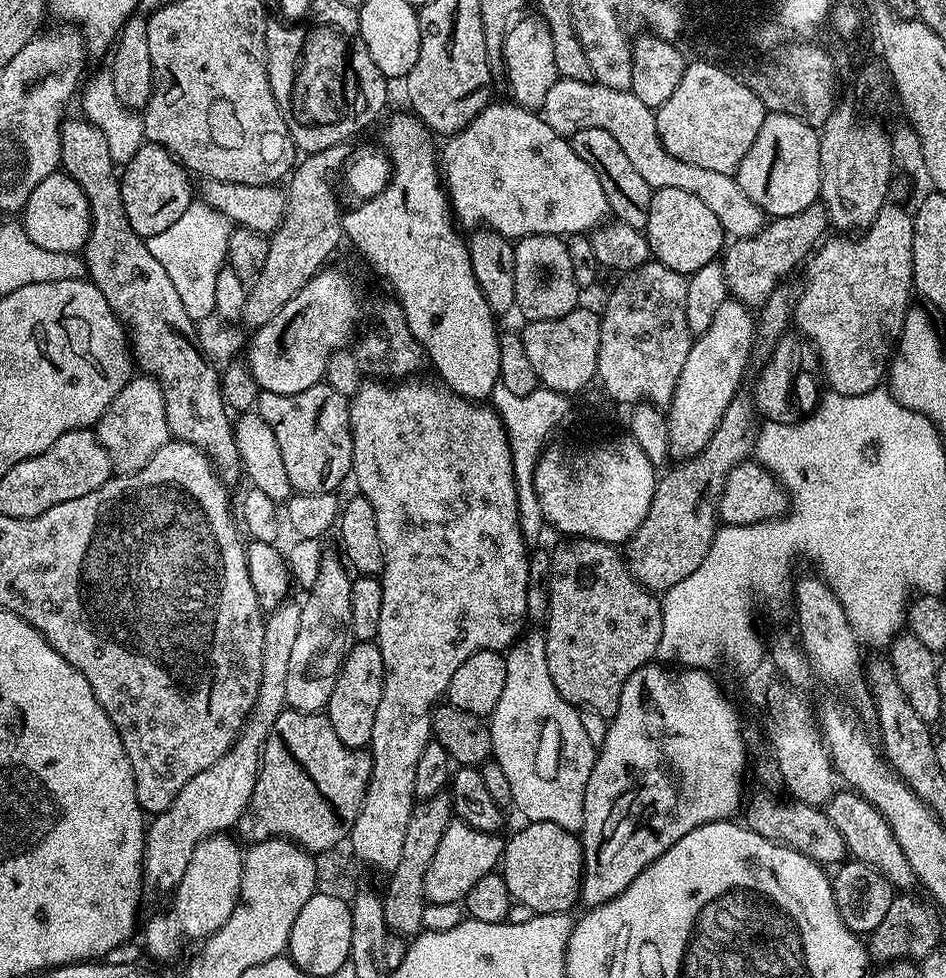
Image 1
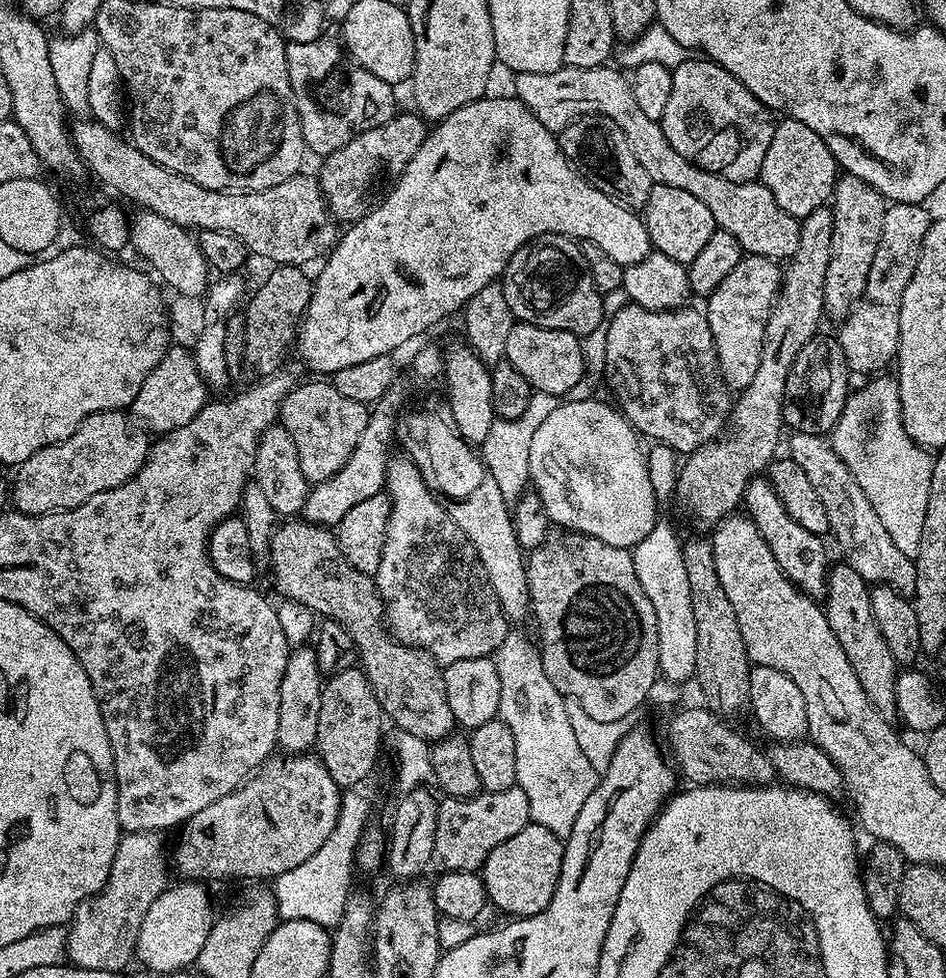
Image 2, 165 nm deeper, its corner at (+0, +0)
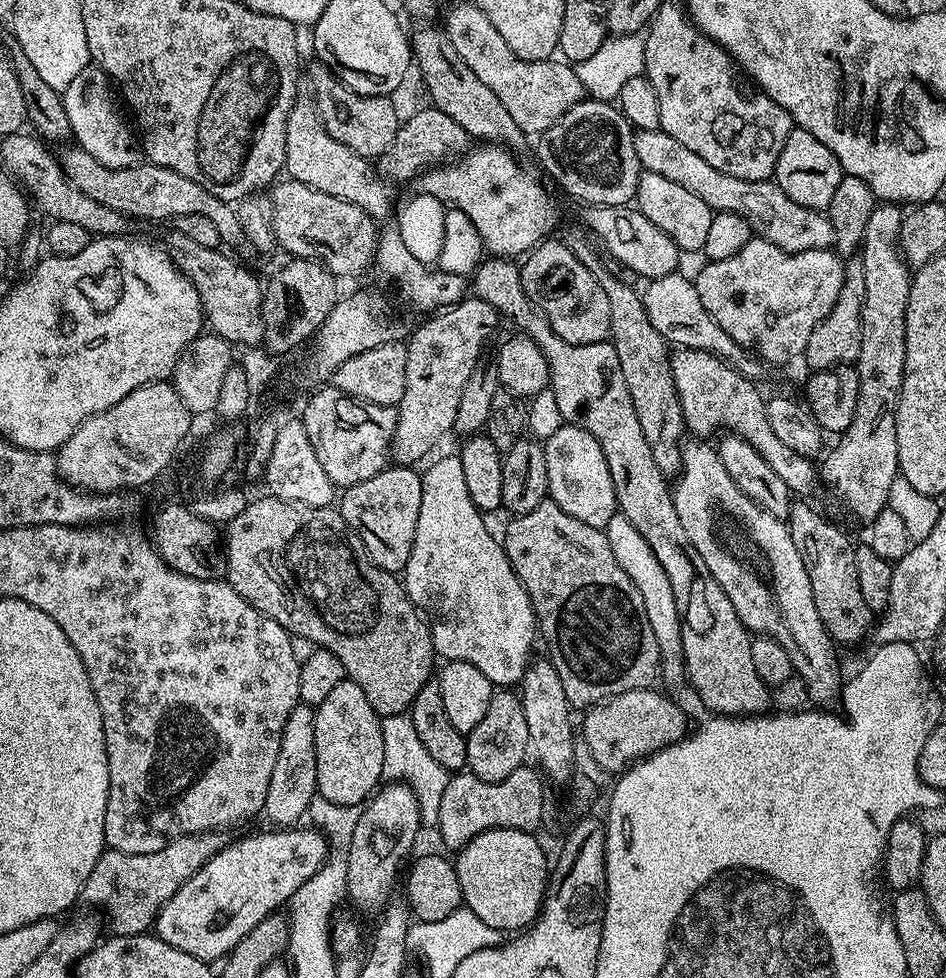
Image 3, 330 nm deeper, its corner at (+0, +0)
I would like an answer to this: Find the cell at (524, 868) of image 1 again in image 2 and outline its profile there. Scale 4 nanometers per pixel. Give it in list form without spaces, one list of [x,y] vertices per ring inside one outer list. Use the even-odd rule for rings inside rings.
[[[531,822],[522,830],[518,830],[518,834],[514,834],[514,838],[510,838],[502,846],[494,846],[482,869],[491,907],[509,912],[509,917],[512,918],[533,916],[546,910],[558,886],[563,857],[564,840],[550,834],[546,826],[538,826]]]

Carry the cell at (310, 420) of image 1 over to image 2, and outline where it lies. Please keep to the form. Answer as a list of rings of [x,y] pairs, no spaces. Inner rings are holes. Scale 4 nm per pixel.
[[[331,382],[324,384],[300,384],[297,383],[289,392],[288,397],[280,403],[279,423],[294,438],[294,450],[298,450],[298,466],[302,466],[302,474],[308,479],[309,485],[320,484],[323,480],[329,480],[354,454],[354,446],[358,446],[358,438],[362,438],[362,430],[366,430],[369,405],[362,402],[354,402],[354,398],[345,398],[338,394],[338,390]]]

